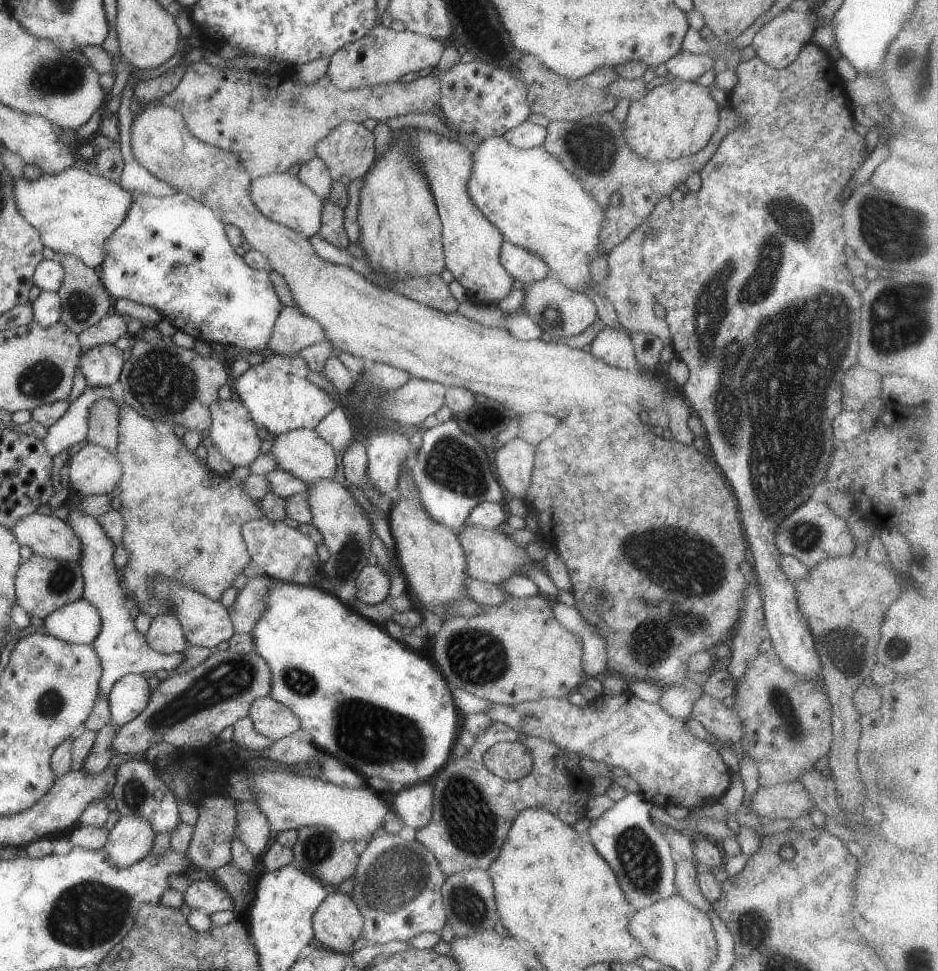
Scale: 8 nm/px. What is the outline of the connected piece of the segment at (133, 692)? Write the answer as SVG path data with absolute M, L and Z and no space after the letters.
M129 673L119 677L109 691L108 722L113 727L120 727L133 720L149 702L151 691L143 675Z

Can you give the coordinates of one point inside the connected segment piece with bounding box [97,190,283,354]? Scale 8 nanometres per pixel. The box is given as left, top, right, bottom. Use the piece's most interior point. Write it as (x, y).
(171, 253)

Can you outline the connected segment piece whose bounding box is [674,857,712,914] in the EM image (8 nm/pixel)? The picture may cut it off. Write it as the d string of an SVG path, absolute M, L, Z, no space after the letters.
M676 857L674 863L674 887L677 894L681 895L689 904L698 908L701 912L712 910L712 904L703 898L696 880L697 866L691 859Z

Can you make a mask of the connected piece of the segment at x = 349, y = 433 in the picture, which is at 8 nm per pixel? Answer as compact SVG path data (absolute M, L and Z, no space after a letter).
M334 406L331 412L328 412L315 425L314 431L319 438L322 438L327 444L331 445L335 454L339 453L340 458L348 446L353 442L353 430L351 430L351 422L345 416L345 412Z

